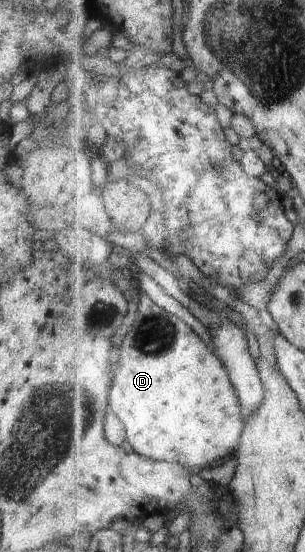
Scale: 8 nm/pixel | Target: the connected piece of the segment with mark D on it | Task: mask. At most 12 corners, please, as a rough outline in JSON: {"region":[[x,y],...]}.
{"region":[[148,294],[110,394],[142,456],[225,464],[226,364]]}

